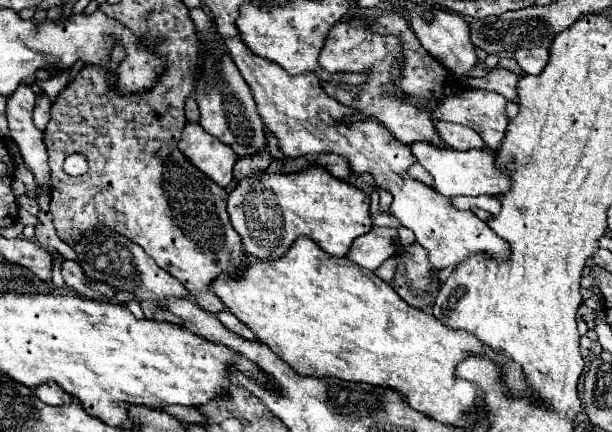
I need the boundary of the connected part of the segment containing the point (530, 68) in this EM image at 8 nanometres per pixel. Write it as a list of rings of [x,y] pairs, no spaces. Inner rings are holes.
[[[538,47],[538,49],[518,49],[514,59],[518,61],[518,65],[530,73],[530,75],[538,75],[542,73],[542,69],[548,65],[548,49],[544,47]]]

